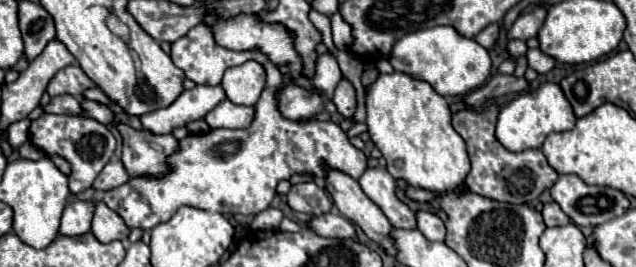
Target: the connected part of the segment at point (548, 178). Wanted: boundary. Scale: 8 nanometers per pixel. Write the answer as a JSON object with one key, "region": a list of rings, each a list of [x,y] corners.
{"region":[[[489,105],[487,109],[461,109],[453,115],[455,131],[465,139],[467,153],[471,159],[471,171],[465,177],[465,185],[471,193],[487,197],[491,201],[501,203],[533,203],[539,195],[553,187],[557,181],[557,171],[547,163],[541,151],[521,151],[513,153],[507,151],[497,137],[491,133],[491,123],[497,121],[501,105]]]}

